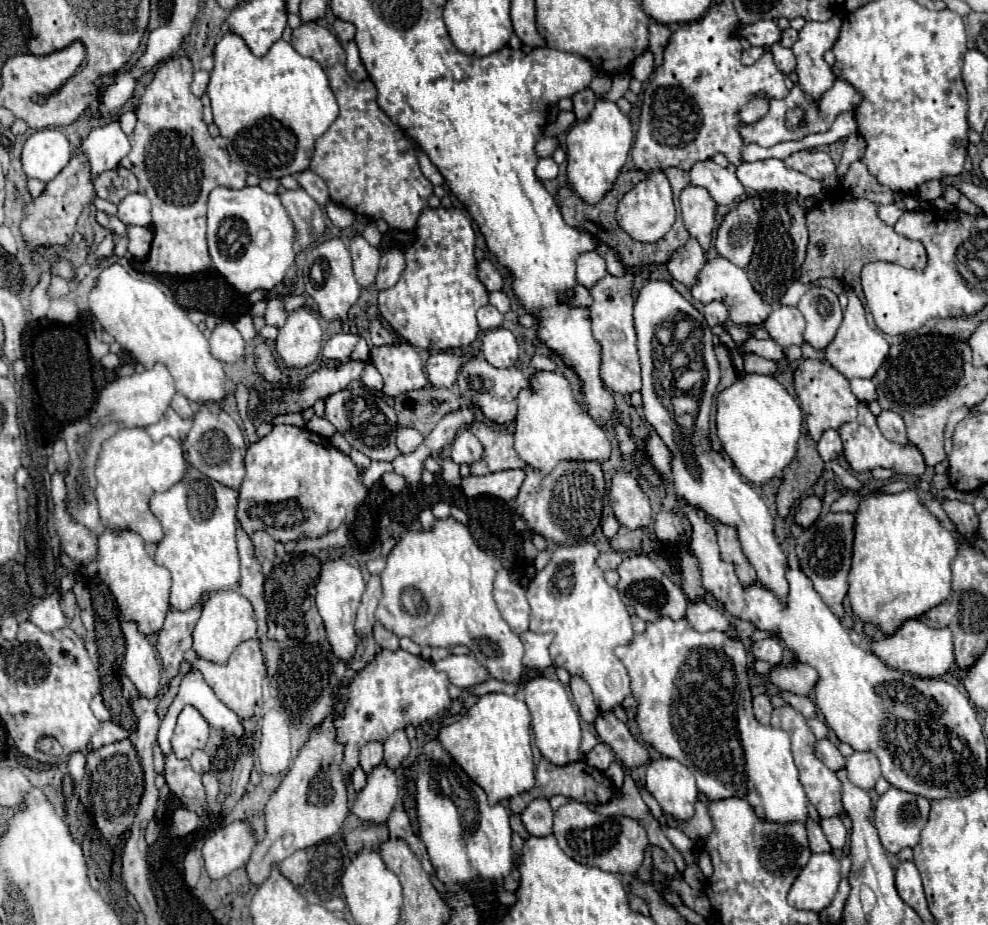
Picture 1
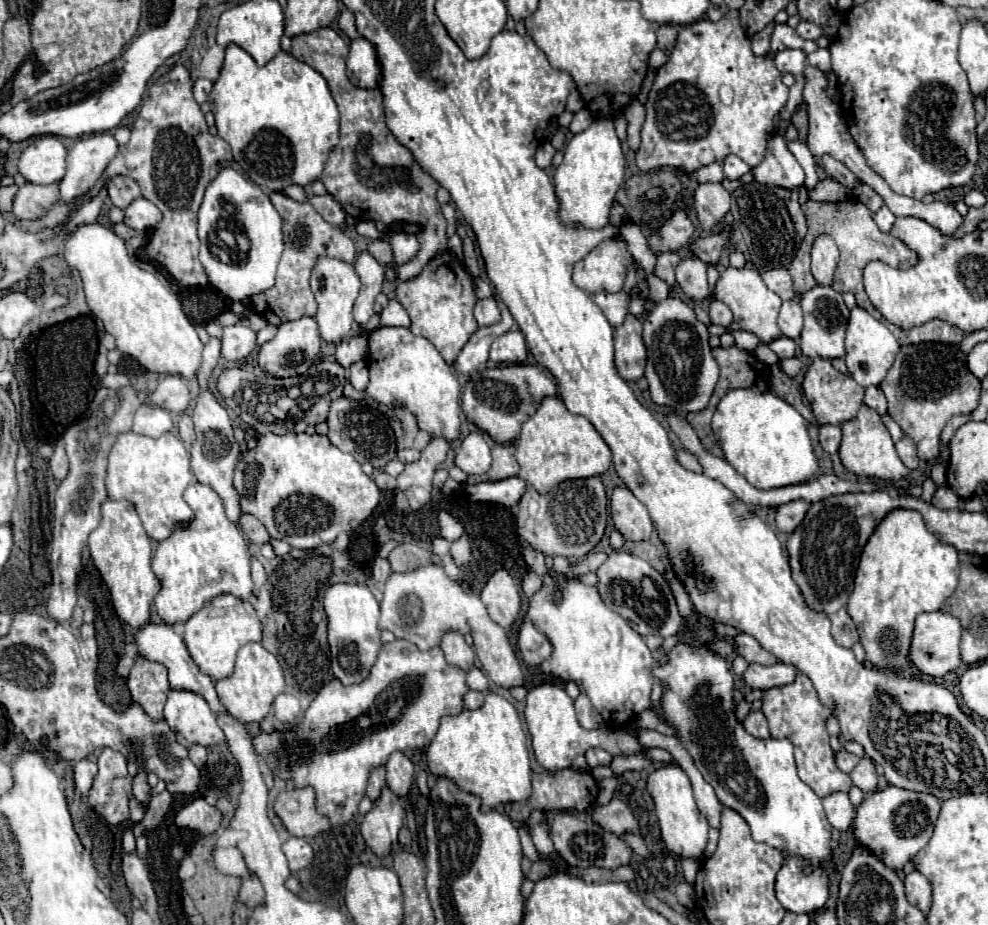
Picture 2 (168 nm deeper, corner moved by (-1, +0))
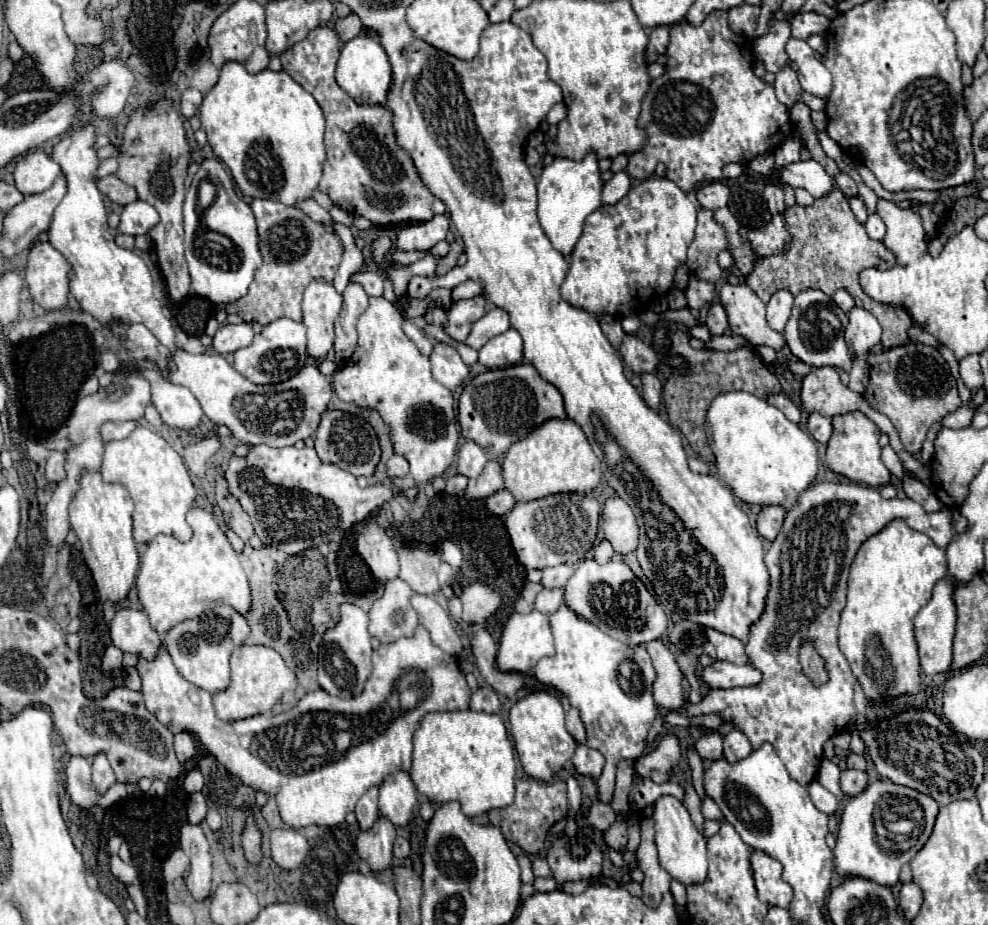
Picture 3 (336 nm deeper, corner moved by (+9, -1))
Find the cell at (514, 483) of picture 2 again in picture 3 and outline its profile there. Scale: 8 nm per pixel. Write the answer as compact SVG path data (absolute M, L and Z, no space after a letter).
M502 489L502 491L494 493L494 495L490 495L484 503L486 503L486 507L488 507L490 513L494 513L494 515L506 515L516 505L516 499L512 497L510 491Z

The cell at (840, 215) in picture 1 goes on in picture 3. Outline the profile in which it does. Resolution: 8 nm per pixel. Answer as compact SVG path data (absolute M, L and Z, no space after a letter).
M834 189L830 195L816 199L810 207L800 207L800 205L788 207L784 211L784 217L792 233L792 245L782 255L764 257L756 261L752 273L746 275L746 285L764 303L768 303L772 293L778 289L788 289L792 295L798 295L800 291L806 291L806 289L820 289L826 295L834 295L836 289L846 289L854 297L858 307L868 309L880 321L884 331L882 345L886 349L906 343L912 317L902 307L892 307L892 305L884 305L870 299L858 283L860 271L868 267L884 271L894 267L896 259L884 247L884 243L874 241L866 235L864 225L854 219L854 213L844 193L840 189Z

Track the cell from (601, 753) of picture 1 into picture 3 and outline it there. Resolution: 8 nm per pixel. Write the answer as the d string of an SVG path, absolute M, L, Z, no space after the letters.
M578 745L576 753L572 757L572 763L580 775L596 779L596 777L600 777L602 769L604 769L604 755L588 745Z

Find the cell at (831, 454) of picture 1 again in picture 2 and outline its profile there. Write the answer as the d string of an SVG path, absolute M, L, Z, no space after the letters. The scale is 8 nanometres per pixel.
M832 424L820 426L820 446L824 448L824 452L836 454L840 448L840 440L842 440L840 426L832 426Z

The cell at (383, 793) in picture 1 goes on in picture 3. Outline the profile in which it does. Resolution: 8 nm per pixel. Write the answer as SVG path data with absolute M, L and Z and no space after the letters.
M380 817L372 829L368 831L360 831L358 839L356 839L356 853L360 855L362 861L368 863L370 871L378 873L384 871L392 865L392 845L396 839L396 827Z

